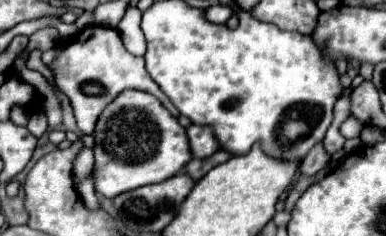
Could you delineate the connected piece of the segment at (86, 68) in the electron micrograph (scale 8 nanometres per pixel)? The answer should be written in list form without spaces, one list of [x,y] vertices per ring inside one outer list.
[[[96,26],[88,30],[88,36],[80,34],[78,40],[60,46],[58,56],[52,60],[48,66],[54,74],[54,84],[60,92],[64,92],[70,98],[70,104],[74,108],[74,116],[78,122],[78,128],[82,134],[92,134],[94,132],[94,122],[98,120],[98,114],[104,110],[106,104],[110,104],[122,90],[134,88],[134,90],[144,90],[152,96],[156,96],[174,118],[178,118],[178,110],[174,104],[168,100],[168,96],[158,88],[158,84],[150,78],[150,74],[144,68],[144,58],[136,58],[130,54],[118,30],[106,28],[106,26]]]

